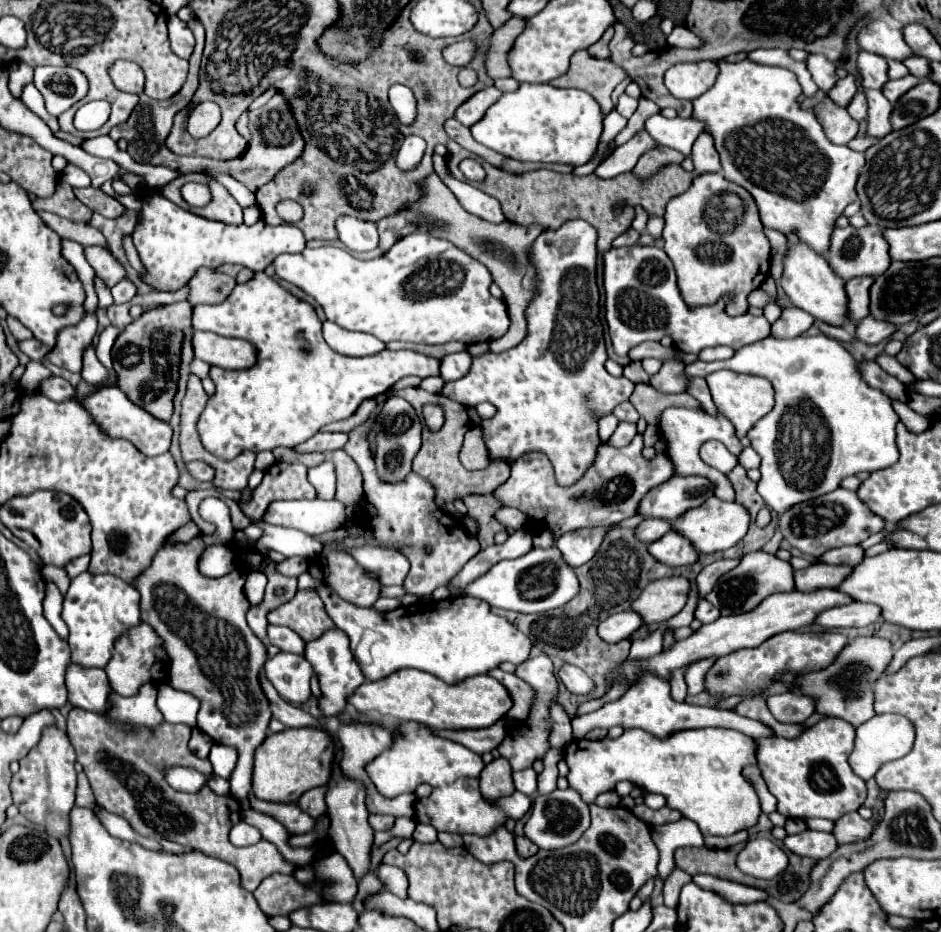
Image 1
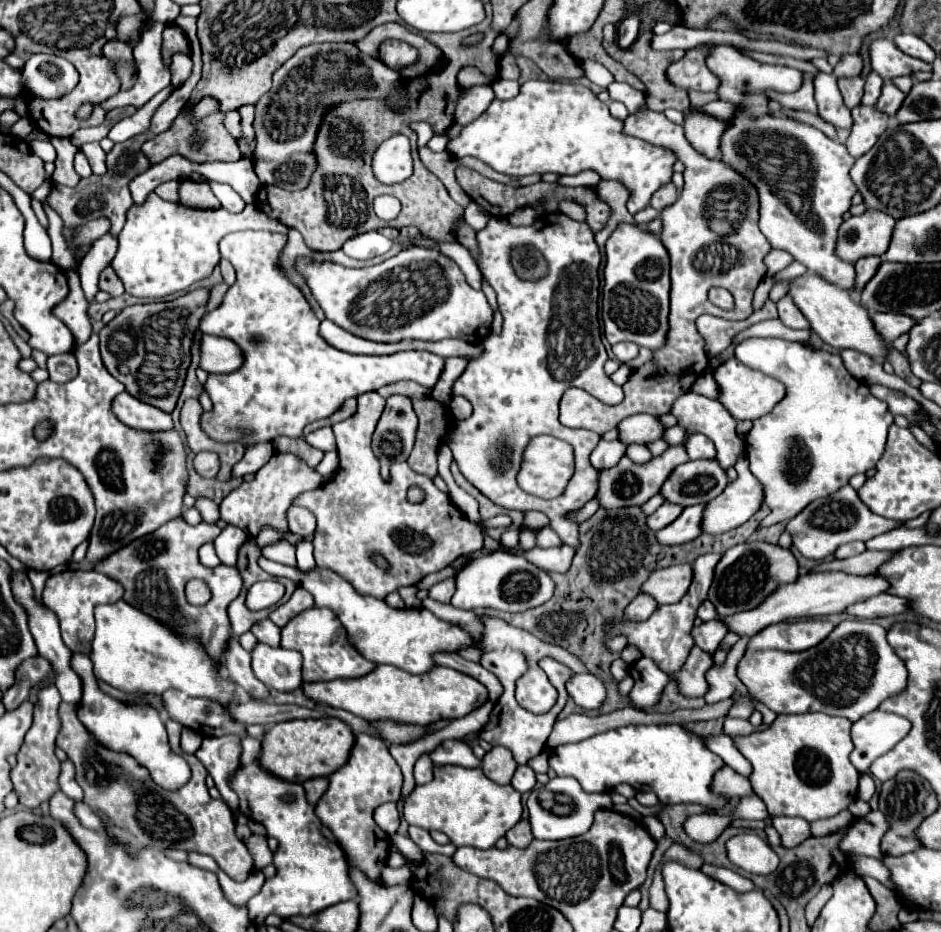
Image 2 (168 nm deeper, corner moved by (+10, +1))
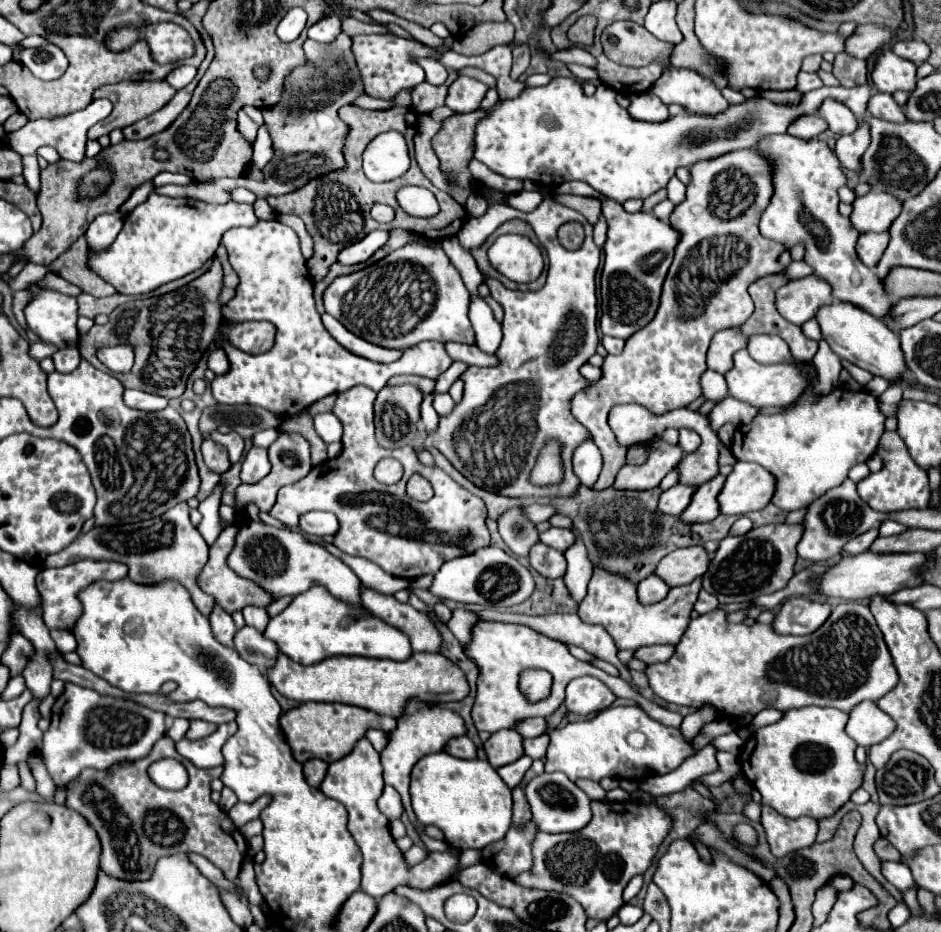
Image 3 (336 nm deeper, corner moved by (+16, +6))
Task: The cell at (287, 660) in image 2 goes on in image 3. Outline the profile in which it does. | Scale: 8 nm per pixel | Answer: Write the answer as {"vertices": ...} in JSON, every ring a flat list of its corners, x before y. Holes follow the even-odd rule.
{"vertices":[[248,625,236,631,234,643,240,657,244,657,244,661,262,669,262,673,270,671,276,665,276,657,280,655,280,649,274,645,274,641,266,639,262,633,250,629]]}

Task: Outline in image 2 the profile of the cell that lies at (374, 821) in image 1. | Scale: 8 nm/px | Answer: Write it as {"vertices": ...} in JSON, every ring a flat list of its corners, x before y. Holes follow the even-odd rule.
{"vertices":[[386,802,386,804,378,806,374,810,374,820,382,830,386,830,386,834,392,836,400,826,400,812,398,812,396,802]]}

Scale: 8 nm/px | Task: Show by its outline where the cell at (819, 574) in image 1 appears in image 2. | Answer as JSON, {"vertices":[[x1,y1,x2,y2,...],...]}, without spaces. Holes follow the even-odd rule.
{"vertices":[[866,550,858,556,846,558,846,560,832,560,832,562,822,562,814,570,842,570,848,574,872,574,876,572,882,564,886,564,894,552,878,552,878,550]]}

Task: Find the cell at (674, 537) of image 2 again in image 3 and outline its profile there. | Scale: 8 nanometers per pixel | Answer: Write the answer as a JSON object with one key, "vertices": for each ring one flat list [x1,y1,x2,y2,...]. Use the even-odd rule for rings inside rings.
{"vertices":[[716,475,712,481,700,485,694,495,690,505,680,513,680,521,684,523,706,523,718,517,718,501,716,495,720,493,722,485,724,485,724,475]]}

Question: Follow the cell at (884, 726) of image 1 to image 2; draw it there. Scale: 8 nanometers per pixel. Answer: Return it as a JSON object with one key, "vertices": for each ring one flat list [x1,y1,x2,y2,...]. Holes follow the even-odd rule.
{"vertices":[[874,710,852,726,854,752,850,756,858,772,868,772,870,764,894,748,910,732,910,722,902,716]]}

